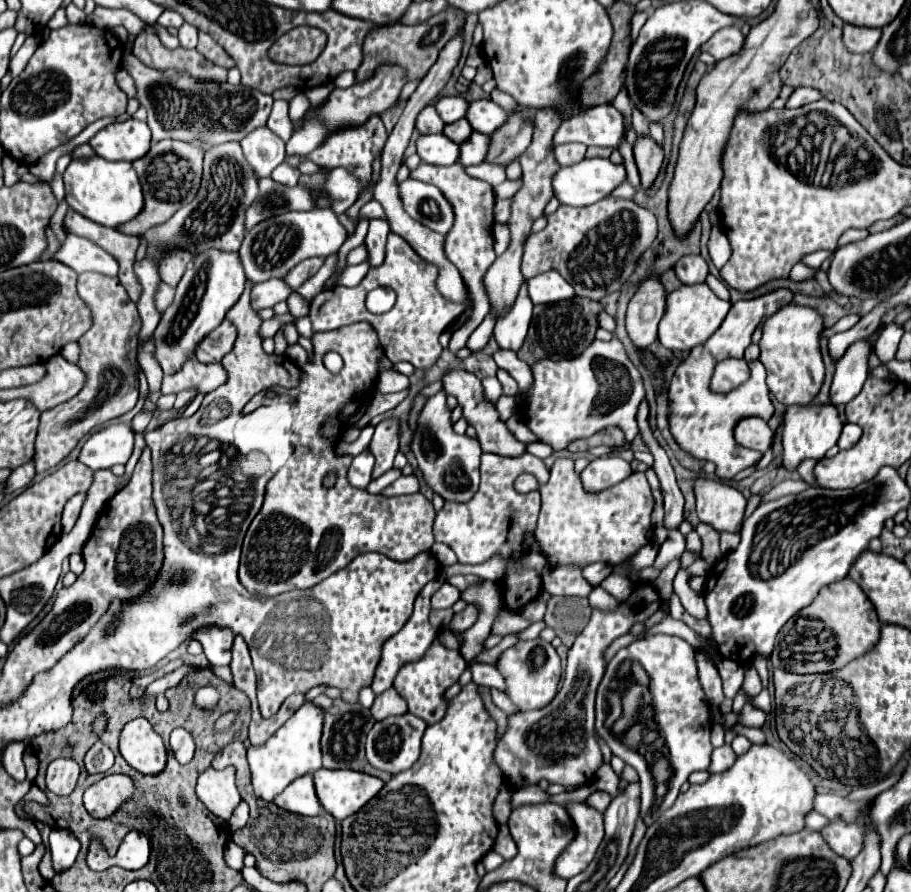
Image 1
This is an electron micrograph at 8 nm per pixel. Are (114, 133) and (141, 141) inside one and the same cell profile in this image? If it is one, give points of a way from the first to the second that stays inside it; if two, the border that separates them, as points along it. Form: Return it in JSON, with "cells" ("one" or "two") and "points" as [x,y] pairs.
{"cells":"one","points":[[128,138]]}

